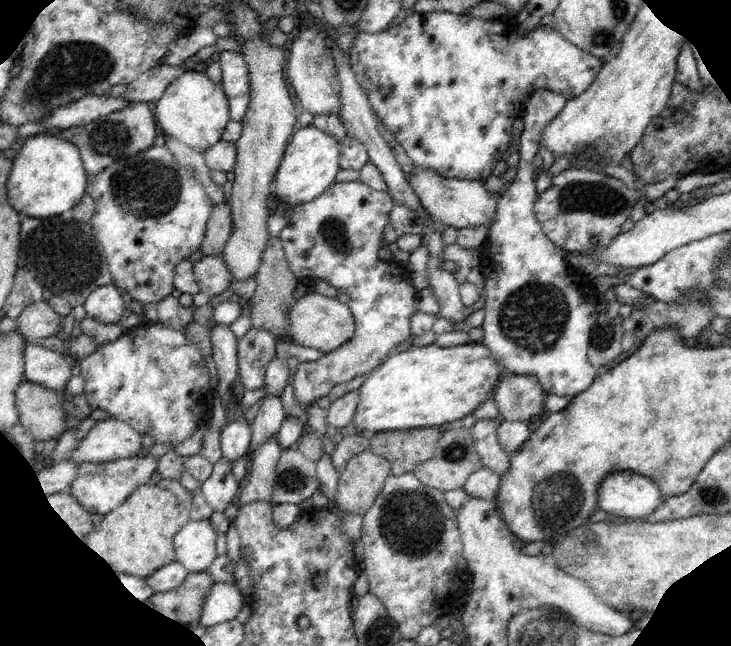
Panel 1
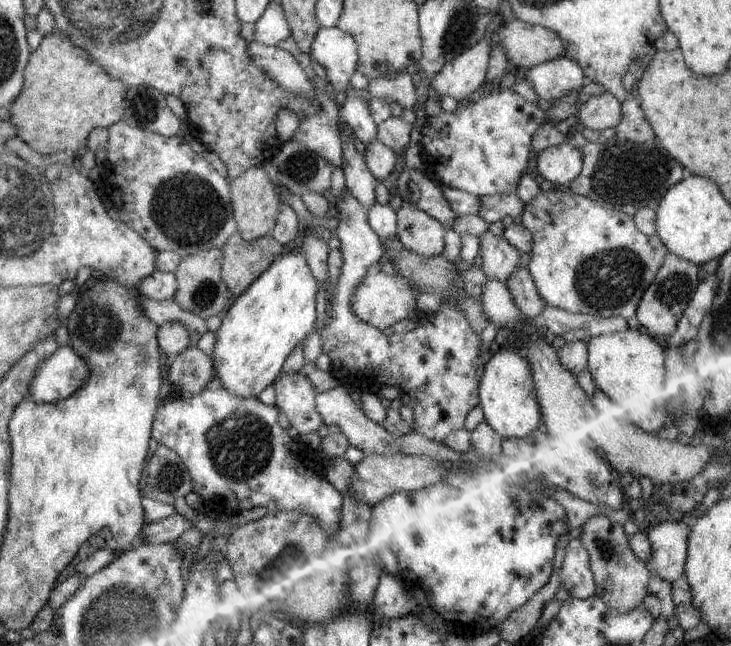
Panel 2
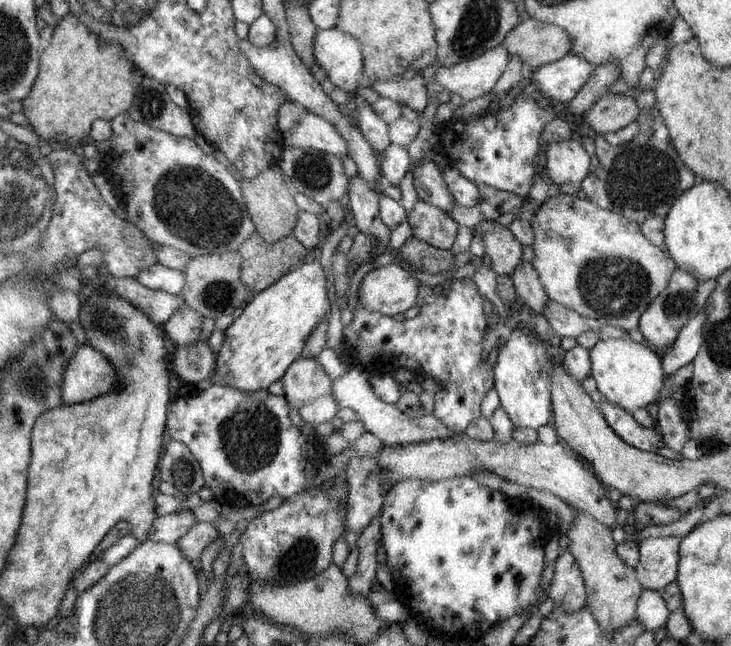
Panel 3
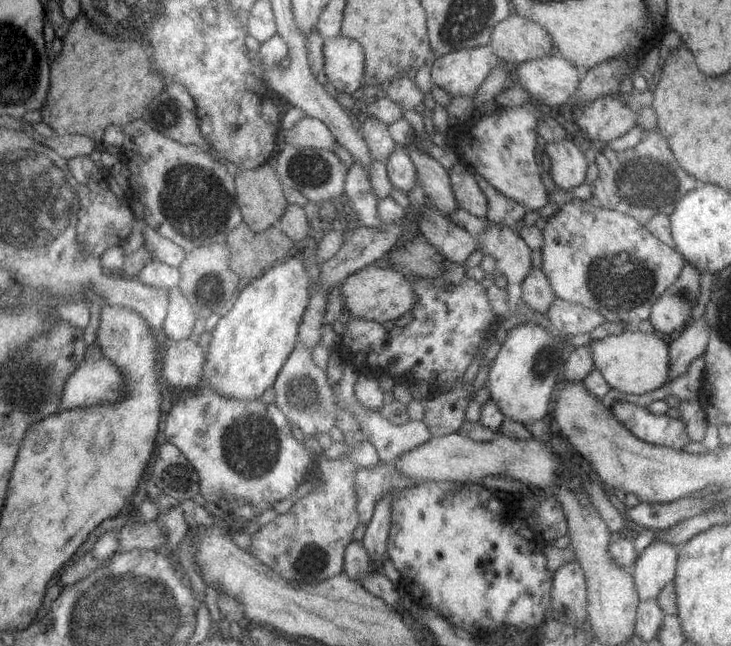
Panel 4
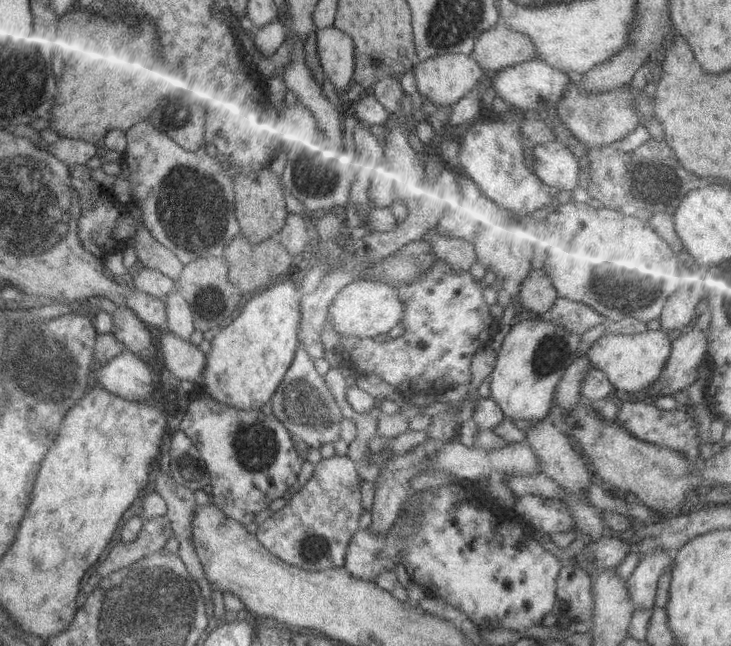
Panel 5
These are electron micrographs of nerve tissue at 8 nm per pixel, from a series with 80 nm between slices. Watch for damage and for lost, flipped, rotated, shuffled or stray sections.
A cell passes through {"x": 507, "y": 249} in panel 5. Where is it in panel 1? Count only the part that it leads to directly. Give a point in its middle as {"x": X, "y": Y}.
{"x": 213, "y": 277}

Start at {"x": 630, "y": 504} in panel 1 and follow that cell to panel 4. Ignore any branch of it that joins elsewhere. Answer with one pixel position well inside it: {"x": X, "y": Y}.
{"x": 92, "y": 384}

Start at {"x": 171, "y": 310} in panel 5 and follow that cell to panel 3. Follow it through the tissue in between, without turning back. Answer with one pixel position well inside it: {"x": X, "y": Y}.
{"x": 183, "y": 330}

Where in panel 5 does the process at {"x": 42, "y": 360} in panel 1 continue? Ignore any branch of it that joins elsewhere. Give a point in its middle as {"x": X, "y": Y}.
{"x": 533, "y": 85}

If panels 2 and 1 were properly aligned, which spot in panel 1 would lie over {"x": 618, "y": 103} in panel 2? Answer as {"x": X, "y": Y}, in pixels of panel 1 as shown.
{"x": 22, "y": 313}

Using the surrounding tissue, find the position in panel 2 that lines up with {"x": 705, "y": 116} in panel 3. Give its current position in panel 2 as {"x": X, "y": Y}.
{"x": 692, "y": 116}

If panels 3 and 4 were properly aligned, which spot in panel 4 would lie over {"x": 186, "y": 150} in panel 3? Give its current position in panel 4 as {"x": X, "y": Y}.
{"x": 191, "y": 152}

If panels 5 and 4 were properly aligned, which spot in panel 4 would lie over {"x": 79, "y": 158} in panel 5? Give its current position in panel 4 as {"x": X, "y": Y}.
{"x": 81, "y": 151}

